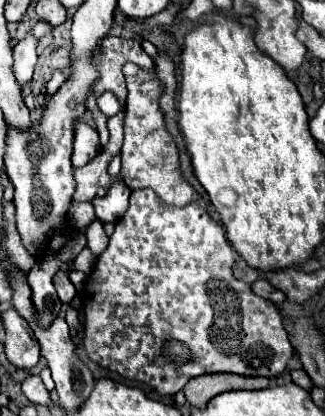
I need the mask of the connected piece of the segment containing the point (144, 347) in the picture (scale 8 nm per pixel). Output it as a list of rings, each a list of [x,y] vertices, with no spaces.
[[[152,189],[132,191],[128,211],[116,223],[116,229],[108,241],[106,251],[102,255],[98,255],[92,277],[86,279],[86,289],[84,289],[84,293],[86,293],[86,299],[84,299],[84,347],[88,351],[88,357],[94,363],[98,363],[100,367],[106,367],[106,369],[110,369],[126,379],[142,381],[142,383],[154,387],[160,395],[176,395],[178,391],[182,391],[182,387],[192,377],[208,375],[208,373],[236,373],[236,375],[244,375],[244,377],[278,377],[288,367],[288,361],[294,355],[294,349],[288,341],[288,333],[282,325],[282,317],[272,301],[266,301],[264,297],[254,295],[250,285],[238,281],[232,275],[234,263],[236,263],[234,251],[232,251],[232,245],[226,241],[222,227],[208,215],[208,211],[200,203],[172,207],[172,205],[160,201],[160,197],[156,197],[156,193],[152,193]]]

